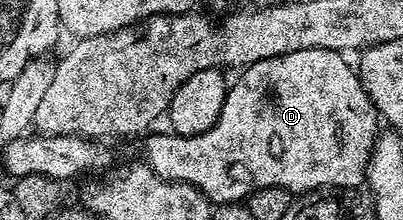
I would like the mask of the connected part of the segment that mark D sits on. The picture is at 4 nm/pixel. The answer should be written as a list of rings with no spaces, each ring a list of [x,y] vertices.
[[[297,49],[297,53],[285,53],[281,57],[269,57],[265,61],[257,61],[253,65],[242,68],[238,72],[239,80],[232,82],[227,89],[227,96],[221,105],[221,113],[217,121],[205,133],[196,135],[155,135],[146,136],[147,155],[145,162],[163,179],[171,183],[188,183],[195,187],[212,204],[243,203],[257,189],[269,189],[280,187],[292,193],[305,191],[304,193],[319,193],[324,189],[355,189],[367,178],[367,166],[371,160],[371,150],[375,147],[375,139],[381,134],[381,116],[376,111],[373,101],[365,93],[363,83],[358,77],[356,68],[346,63],[344,56],[333,49]]]

